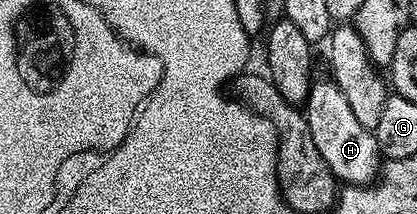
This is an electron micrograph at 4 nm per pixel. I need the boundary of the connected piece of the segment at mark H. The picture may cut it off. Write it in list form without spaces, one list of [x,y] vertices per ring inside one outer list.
[[[318,78],[312,82],[302,106],[313,145],[320,151],[320,156],[328,163],[337,181],[344,184],[371,183],[380,170],[378,141],[369,129],[357,121],[356,114],[349,108],[349,103],[340,88],[333,80],[325,79]]]

